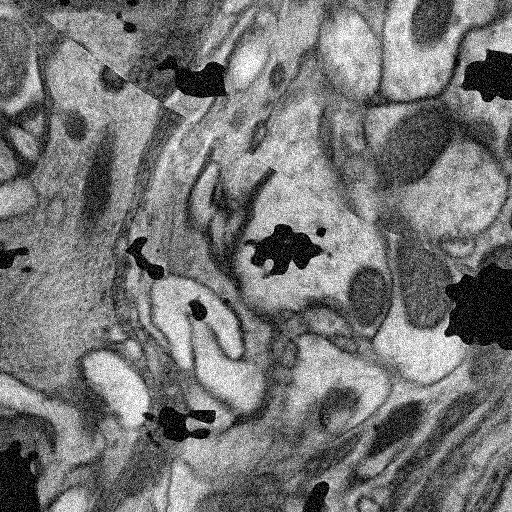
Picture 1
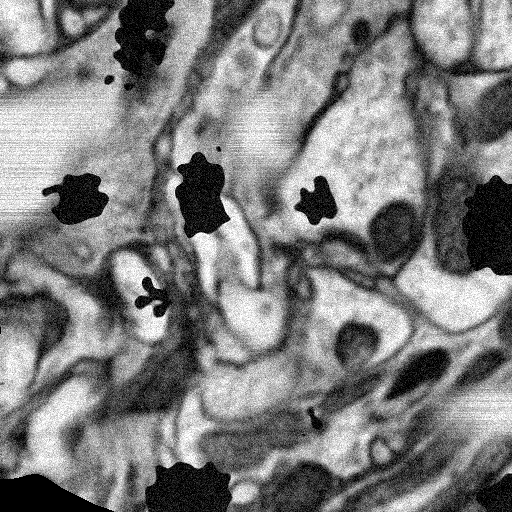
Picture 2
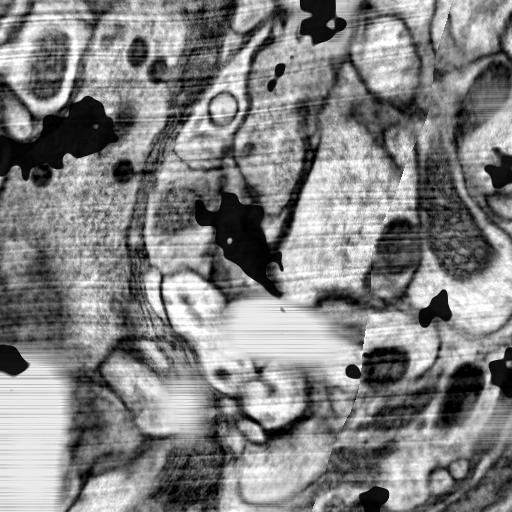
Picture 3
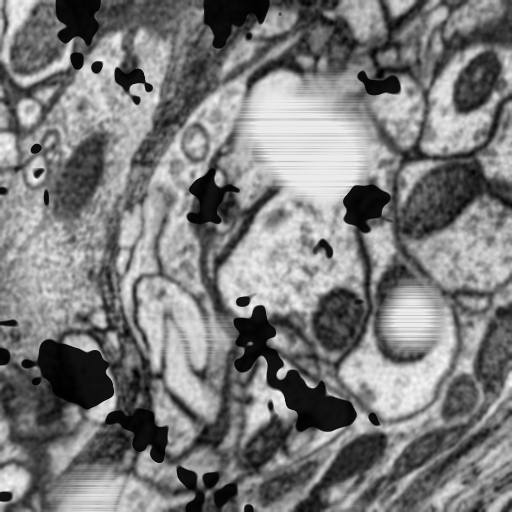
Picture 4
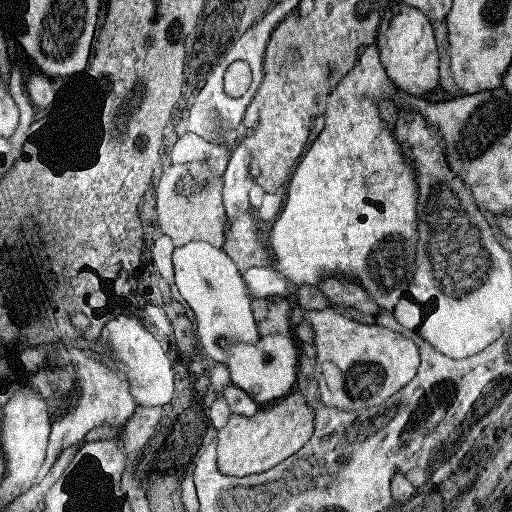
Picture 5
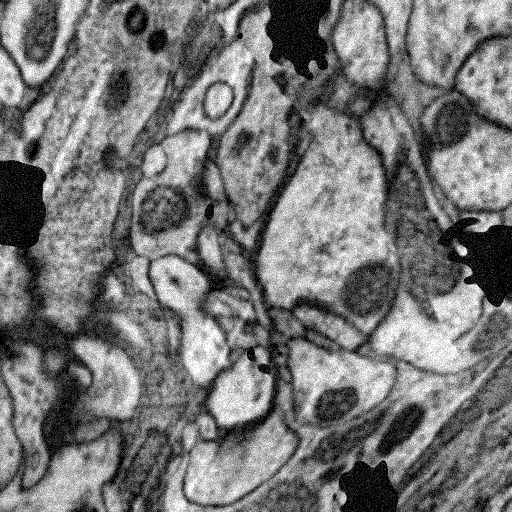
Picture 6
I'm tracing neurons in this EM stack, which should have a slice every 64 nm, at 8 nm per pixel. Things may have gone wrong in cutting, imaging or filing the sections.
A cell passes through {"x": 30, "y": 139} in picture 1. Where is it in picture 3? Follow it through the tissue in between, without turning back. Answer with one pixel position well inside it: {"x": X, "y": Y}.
{"x": 19, "y": 124}

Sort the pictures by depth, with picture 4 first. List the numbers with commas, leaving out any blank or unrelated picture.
4, 1, 2, 5, 3, 6

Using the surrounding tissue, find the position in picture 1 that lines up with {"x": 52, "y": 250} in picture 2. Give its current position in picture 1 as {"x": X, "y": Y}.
{"x": 19, "y": 368}

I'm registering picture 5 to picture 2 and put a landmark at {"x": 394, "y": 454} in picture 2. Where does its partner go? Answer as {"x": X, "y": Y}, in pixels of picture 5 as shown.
{"x": 413, "y": 487}

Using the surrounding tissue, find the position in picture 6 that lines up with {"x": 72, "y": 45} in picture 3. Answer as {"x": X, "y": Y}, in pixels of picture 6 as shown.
{"x": 65, "y": 5}

